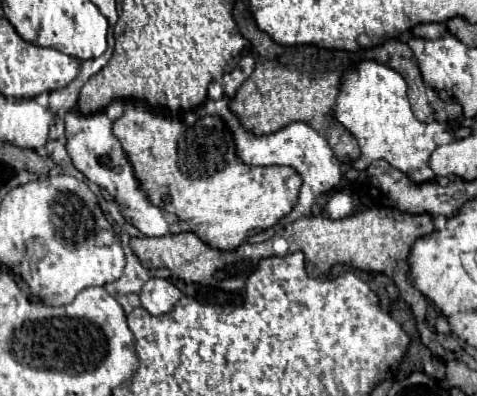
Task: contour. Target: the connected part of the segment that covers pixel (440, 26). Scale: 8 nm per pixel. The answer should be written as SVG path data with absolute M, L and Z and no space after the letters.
M423 23L413 27L413 35L415 37L423 37L423 39L439 39L447 33L445 23Z

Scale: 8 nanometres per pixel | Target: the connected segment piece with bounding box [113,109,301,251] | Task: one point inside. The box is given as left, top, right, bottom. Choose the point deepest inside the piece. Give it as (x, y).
(224, 203)

